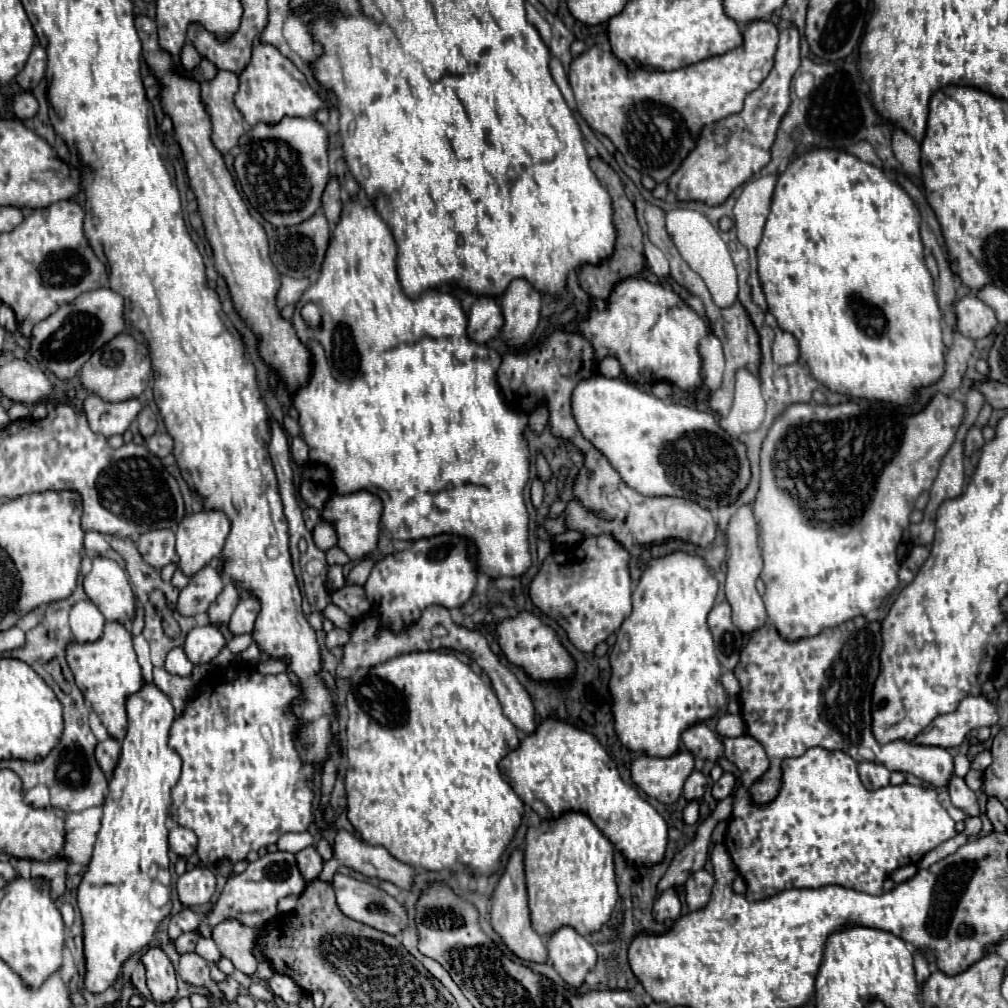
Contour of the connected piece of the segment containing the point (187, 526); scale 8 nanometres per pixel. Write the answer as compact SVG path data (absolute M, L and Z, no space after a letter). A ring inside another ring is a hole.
M201 510L187 514L175 532L181 570L191 576L219 556L229 530L231 522L221 510Z

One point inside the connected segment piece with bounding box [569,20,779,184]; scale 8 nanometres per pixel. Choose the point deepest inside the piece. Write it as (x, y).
(654, 119)

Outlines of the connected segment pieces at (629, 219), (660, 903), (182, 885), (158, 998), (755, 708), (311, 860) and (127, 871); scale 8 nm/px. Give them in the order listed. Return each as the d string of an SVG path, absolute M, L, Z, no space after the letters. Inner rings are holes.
M591 158L591 170L597 174L601 186L609 192L611 196L611 202L613 202L613 222L615 222L615 228L617 228L617 242L615 242L615 250L609 258L601 260L599 264L585 264L577 270L577 276L579 276L579 284L581 288L589 294L589 296L595 296L595 298L607 298L613 290L613 286L623 280L623 278L629 278L629 276L637 276L641 274L641 270L645 268L643 262L641 262L641 256L643 256L643 232L639 228L639 222L637 222L637 216L635 216L635 208L633 204L629 202L629 198L625 196L625 190L623 190L623 184L619 180L619 176L615 174L615 170L603 162L601 158Z
M669 888L669 890L661 892L661 896L655 900L653 916L659 922L665 922L665 920L679 918L679 914L681 914L681 902L679 902L679 896L677 896L675 888Z
M193 868L179 876L177 892L183 906L203 906L215 893L215 876L209 868Z
M151 946L143 956L141 964L147 970L147 988L155 1002L163 1004L177 994L175 970L167 954L159 946Z
M863 616L857 620L847 620L841 626L827 628L811 638L801 640L785 640L773 624L765 624L749 636L747 646L743 648L741 662L735 668L735 676L741 682L739 702L741 702L741 718L745 720L747 734L755 738L767 752L769 760L781 760L781 742L789 742L793 750L793 742L797 742L797 752L805 752L813 746L821 746L827 750L843 750L853 760L873 760L885 764L889 770L911 772L917 778L929 782L939 788L945 786L953 774L953 756L949 750L939 746L919 746L907 740L895 740L889 744L879 744L871 730L871 696L875 688L875 680L881 672L879 654L883 648L881 624L869 622Z
M307 846L305 850L297 852L297 864L305 880L315 880L323 870L323 858L315 850L315 846Z
M143 682L141 690L127 698L127 718L129 726L121 742L121 758L109 780L109 794L103 804L103 818L97 832L93 860L79 884L77 894L77 906L81 910L85 928L85 986L95 994L107 990L117 980L121 964L131 954L141 952L153 940L159 922L171 912L169 902L159 908L153 906L149 900L149 890L153 884L169 886L171 882L167 856L167 818L171 806L171 788L177 784L181 774L181 758L175 750L167 746L167 736L171 722L175 720L175 710L167 694L163 694L153 682Z

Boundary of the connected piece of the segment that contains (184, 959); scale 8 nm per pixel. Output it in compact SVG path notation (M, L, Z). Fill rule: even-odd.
M185 952L180 956L177 972L185 983L204 987L216 998L224 1000L223 992L210 977L210 969L214 965L195 952ZM193 960L197 960L197 964Z

